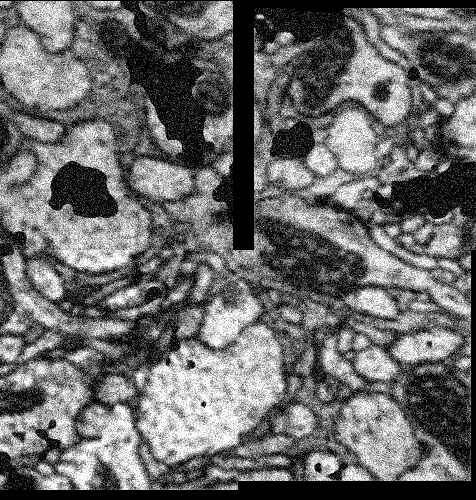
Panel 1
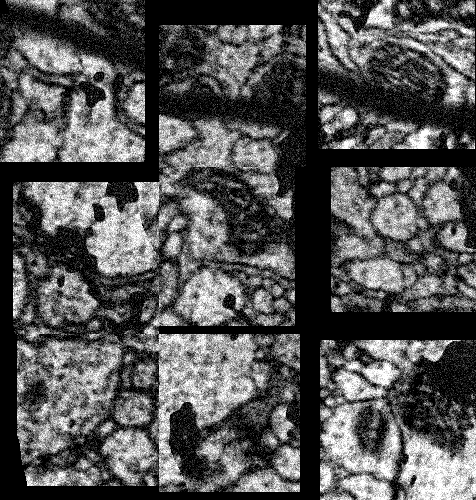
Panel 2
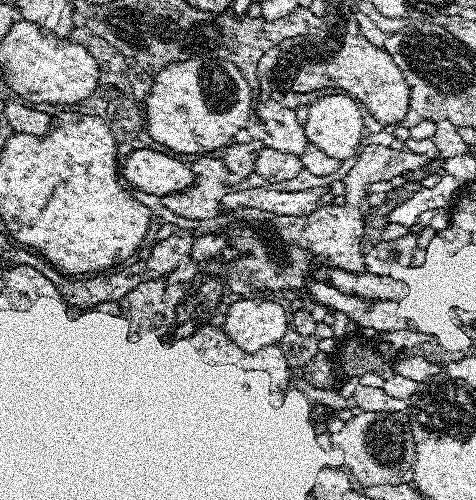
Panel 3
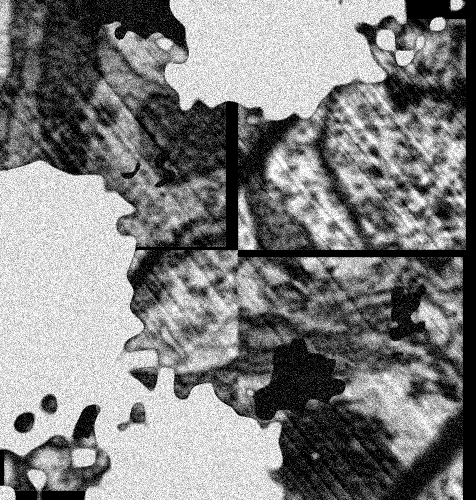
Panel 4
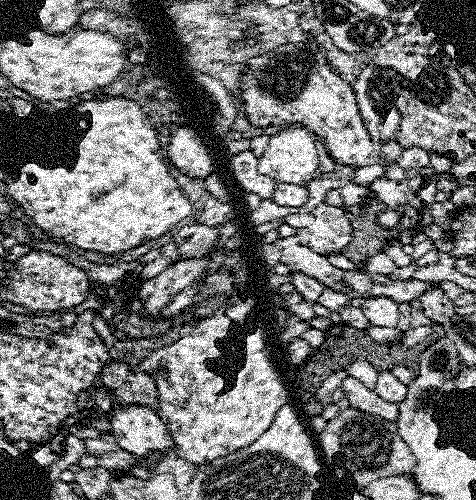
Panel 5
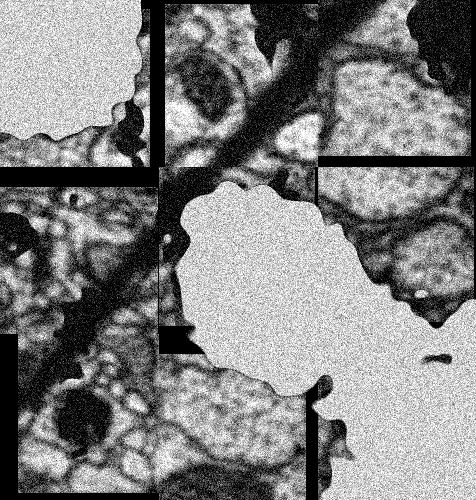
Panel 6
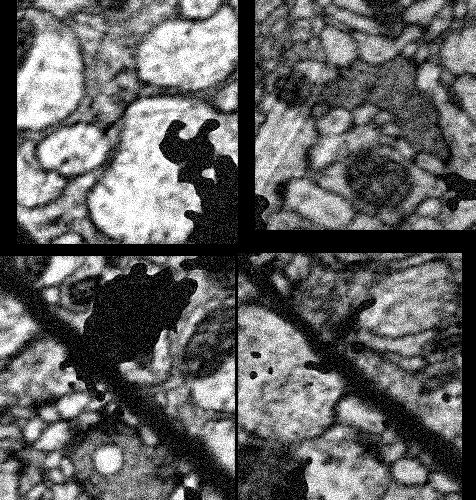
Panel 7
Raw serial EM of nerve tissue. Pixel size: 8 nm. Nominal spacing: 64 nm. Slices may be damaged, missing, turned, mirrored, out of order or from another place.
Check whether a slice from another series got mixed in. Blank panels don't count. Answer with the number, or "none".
4

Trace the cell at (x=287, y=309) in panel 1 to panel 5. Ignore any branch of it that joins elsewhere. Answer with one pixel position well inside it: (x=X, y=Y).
(x=302, y=309)

